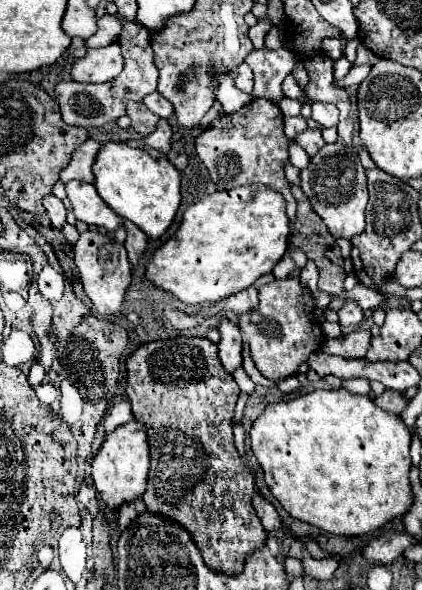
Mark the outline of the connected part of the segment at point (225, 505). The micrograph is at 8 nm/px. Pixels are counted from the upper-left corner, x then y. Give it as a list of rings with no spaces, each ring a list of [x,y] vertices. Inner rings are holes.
[[[174,337],[166,341],[152,341],[138,347],[128,359],[128,387],[126,393],[132,403],[132,413],[146,425],[150,437],[152,469],[148,477],[146,493],[142,495],[148,511],[162,513],[192,533],[204,563],[222,573],[238,573],[244,567],[246,553],[266,545],[266,531],[252,507],[252,495],[256,493],[254,477],[240,453],[236,451],[232,437],[232,417],[240,389],[230,373],[222,369],[218,361],[218,347],[210,339]]]

